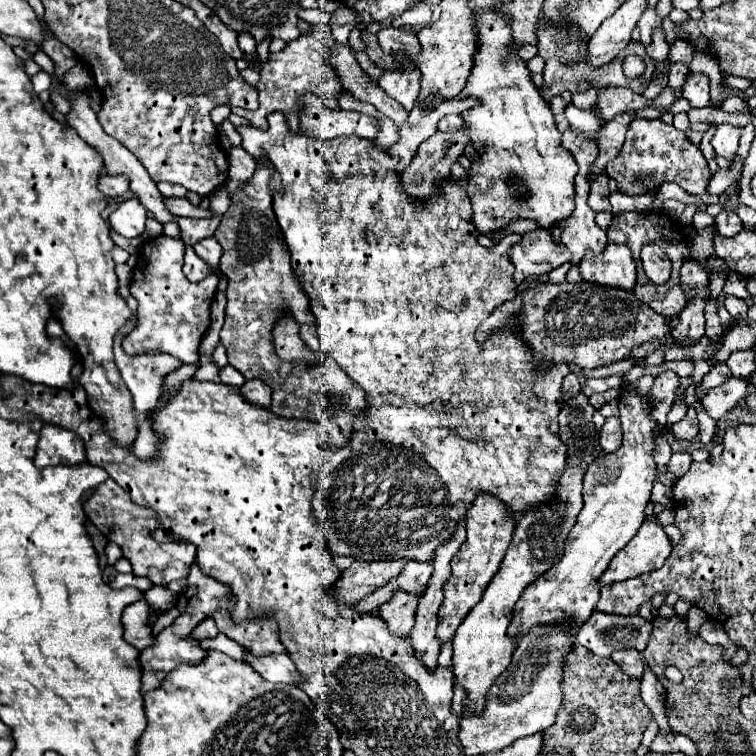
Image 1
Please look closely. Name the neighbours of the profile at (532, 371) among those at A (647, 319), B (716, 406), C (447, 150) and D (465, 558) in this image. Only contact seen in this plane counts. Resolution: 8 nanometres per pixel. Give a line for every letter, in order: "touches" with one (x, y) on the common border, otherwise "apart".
A: touches (532, 347)
B: apart
C: touches (427, 193)
D: touches (494, 495)

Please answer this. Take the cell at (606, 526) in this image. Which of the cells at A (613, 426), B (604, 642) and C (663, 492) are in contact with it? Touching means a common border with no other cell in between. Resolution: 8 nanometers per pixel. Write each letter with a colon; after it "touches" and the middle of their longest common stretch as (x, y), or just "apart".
A: touches (621, 437)
B: touches (586, 620)
C: touches (652, 489)

